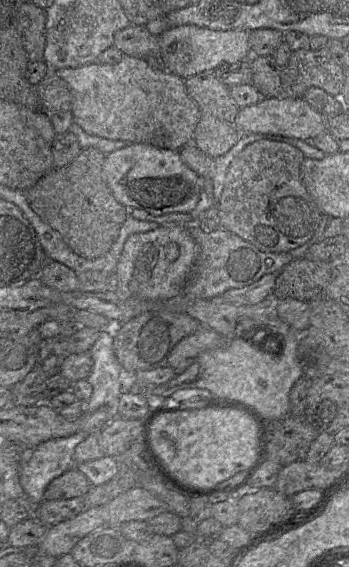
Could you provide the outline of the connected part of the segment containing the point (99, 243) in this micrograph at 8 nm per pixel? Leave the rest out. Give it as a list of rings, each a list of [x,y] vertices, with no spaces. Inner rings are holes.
[[[97,148],[84,149],[81,155],[64,169],[53,169],[33,192],[33,202],[40,216],[58,231],[77,254],[100,258],[111,250],[131,210],[122,204],[104,180],[103,164],[107,154]]]

